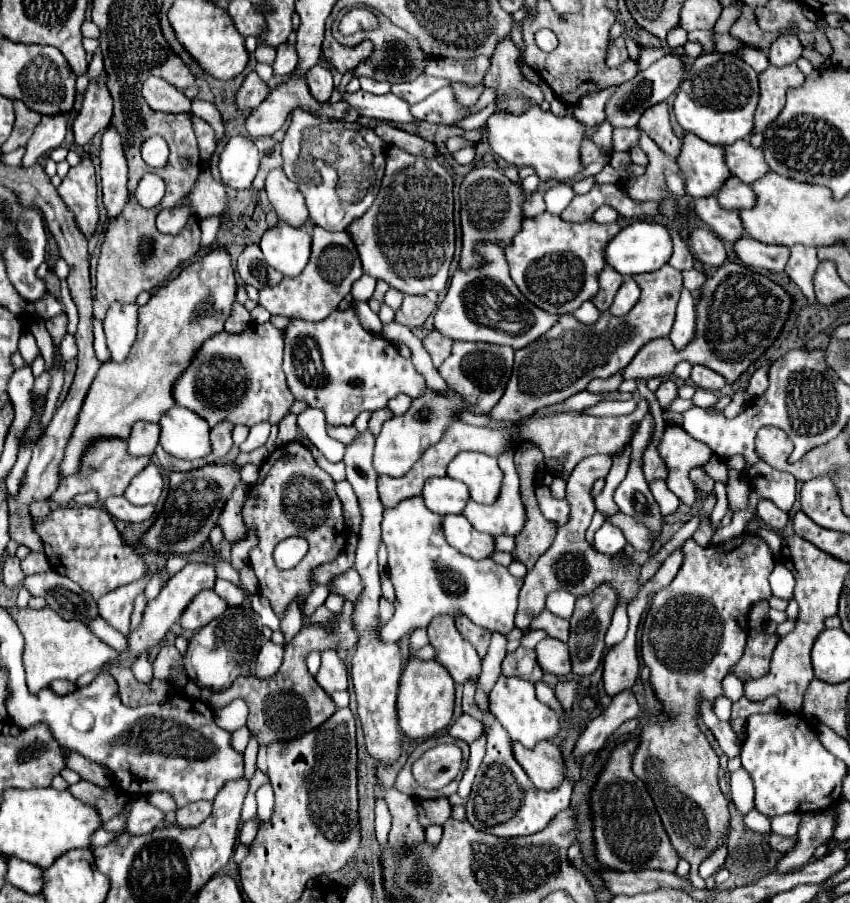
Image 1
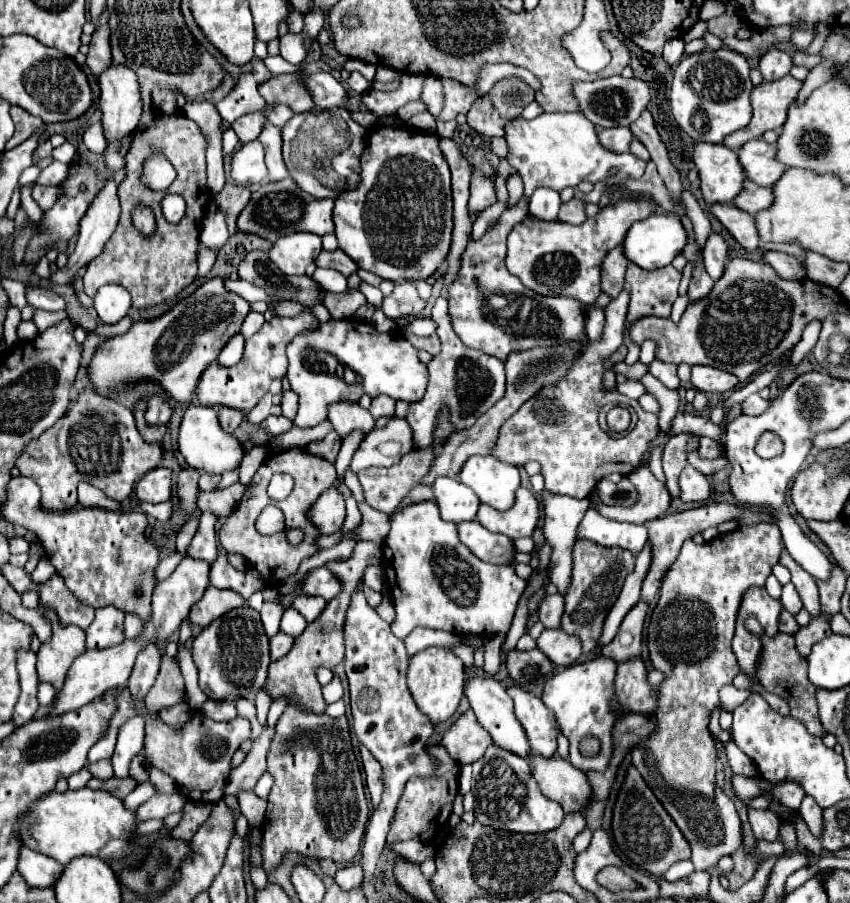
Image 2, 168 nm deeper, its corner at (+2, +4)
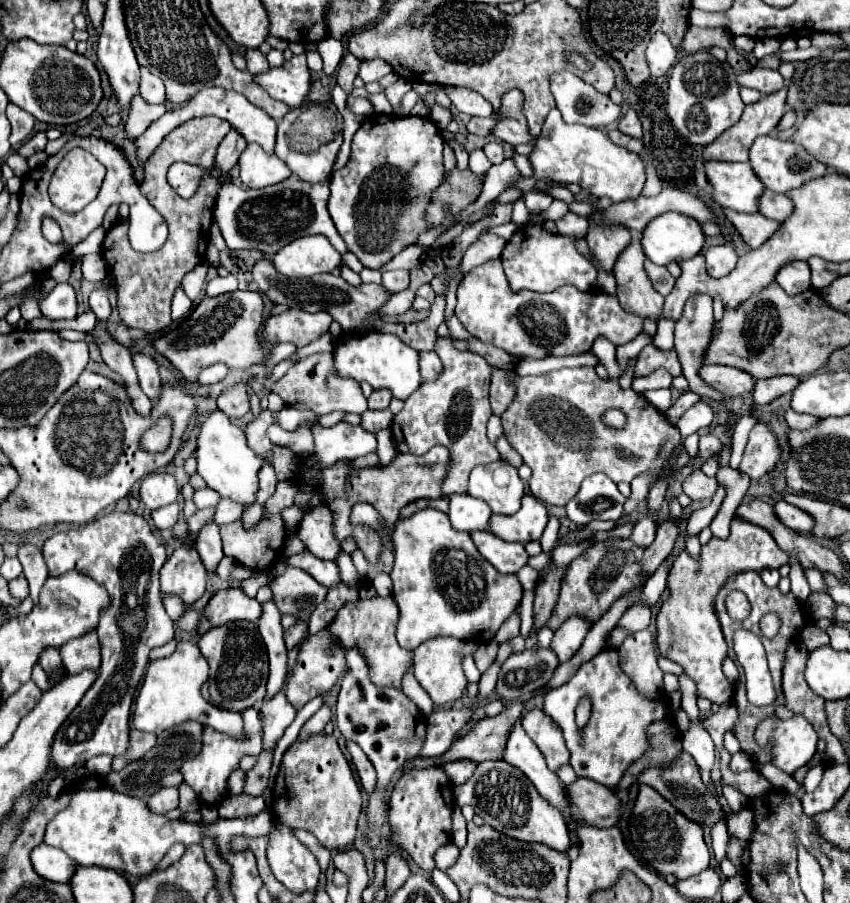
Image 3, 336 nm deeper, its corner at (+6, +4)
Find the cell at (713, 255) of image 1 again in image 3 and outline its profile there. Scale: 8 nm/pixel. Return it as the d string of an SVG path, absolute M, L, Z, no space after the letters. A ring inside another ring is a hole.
M720 244L720 246L710 246L704 250L704 256L706 256L706 268L708 268L708 274L712 278L722 278L726 274L730 274L736 266L736 252L732 246L728 244Z

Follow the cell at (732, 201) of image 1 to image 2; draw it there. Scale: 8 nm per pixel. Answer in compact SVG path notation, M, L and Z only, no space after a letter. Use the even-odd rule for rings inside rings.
M746 180L742 194L734 200L734 206L738 206L744 212L750 212L754 216L756 212L762 212L762 210L770 208L772 202L774 202L772 188L762 188L762 186Z

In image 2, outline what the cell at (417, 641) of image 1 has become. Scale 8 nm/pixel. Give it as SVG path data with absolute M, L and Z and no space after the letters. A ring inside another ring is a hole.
M414 628L406 640L406 650L410 656L414 656L416 652L428 648L428 646L446 646L446 648L456 648L462 644L462 640L456 634L450 632L442 632L442 630L428 630L428 628Z

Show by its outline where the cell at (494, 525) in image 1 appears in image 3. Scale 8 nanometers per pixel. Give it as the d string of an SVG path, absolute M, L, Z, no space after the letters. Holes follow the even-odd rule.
M534 496L522 498L522 508L512 516L492 514L490 530L506 542L530 542L540 540L548 522L546 506Z

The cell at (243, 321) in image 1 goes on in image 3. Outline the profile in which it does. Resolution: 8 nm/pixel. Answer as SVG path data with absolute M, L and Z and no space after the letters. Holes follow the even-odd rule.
M220 362L212 364L212 366L208 366L208 368L204 368L200 372L200 384L204 384L204 386L216 384L216 382L224 380L226 374L228 374L228 366L226 364L220 364Z

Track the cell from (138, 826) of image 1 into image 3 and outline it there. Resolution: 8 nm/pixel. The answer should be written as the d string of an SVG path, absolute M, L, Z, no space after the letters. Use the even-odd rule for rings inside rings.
M178 788L158 790L148 798L148 808L154 814L166 814L168 810L178 808Z

